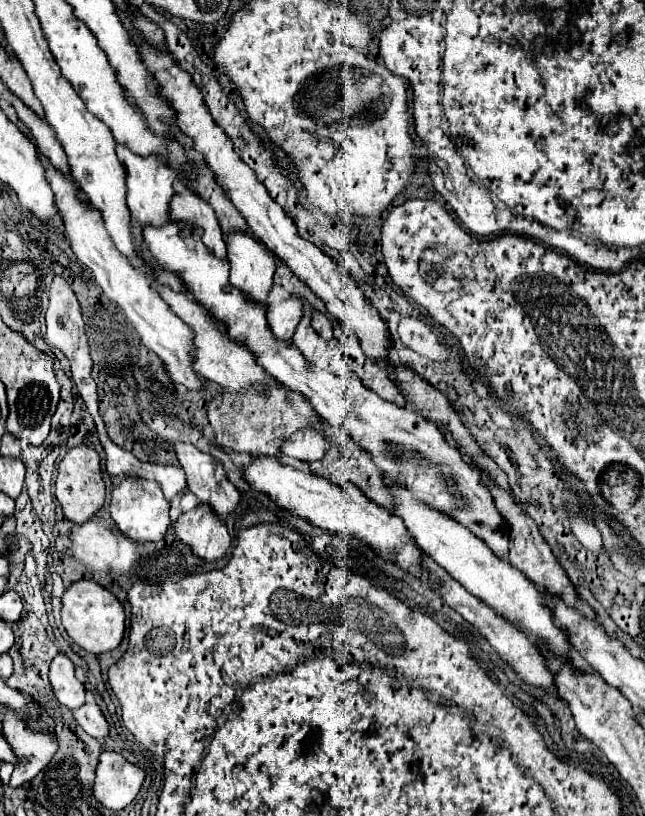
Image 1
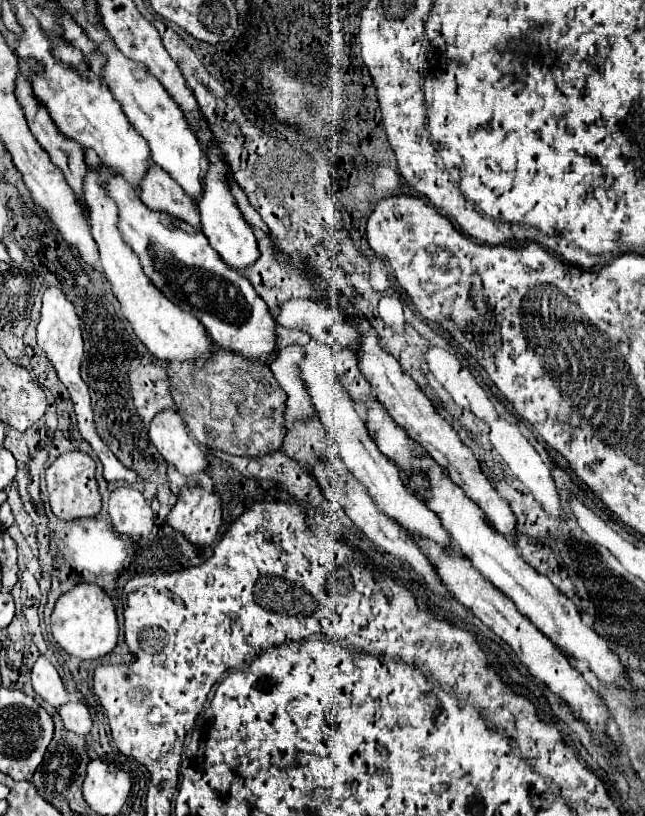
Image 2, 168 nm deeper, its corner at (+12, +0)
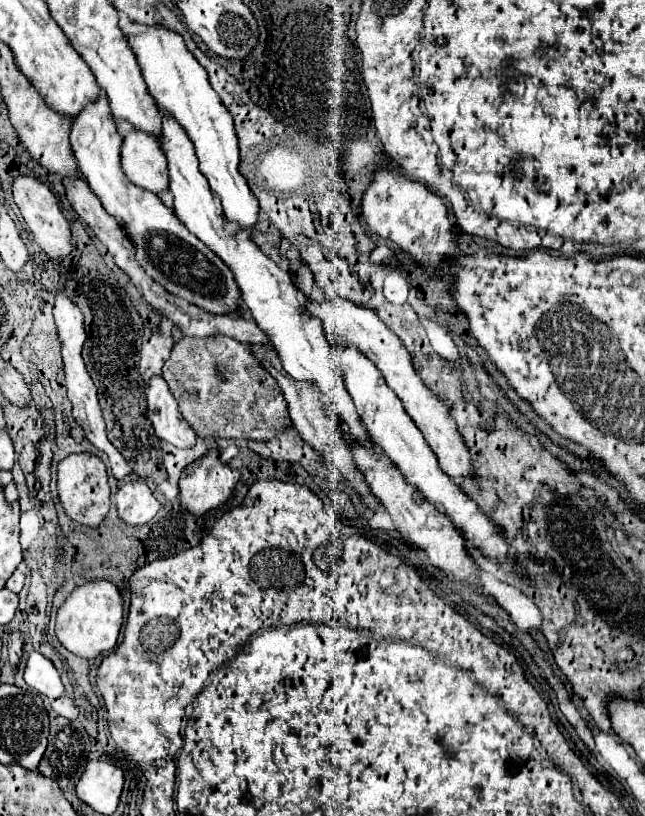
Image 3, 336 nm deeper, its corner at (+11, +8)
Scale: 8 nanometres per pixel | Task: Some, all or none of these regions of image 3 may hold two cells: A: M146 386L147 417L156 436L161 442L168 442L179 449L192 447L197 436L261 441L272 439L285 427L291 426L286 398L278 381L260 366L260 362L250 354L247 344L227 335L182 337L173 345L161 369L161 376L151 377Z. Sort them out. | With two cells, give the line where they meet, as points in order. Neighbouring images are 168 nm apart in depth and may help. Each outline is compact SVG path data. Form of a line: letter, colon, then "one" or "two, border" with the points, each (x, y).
A: two, border (162, 375), (177, 402), (179, 412), (190, 424), (196, 436)

